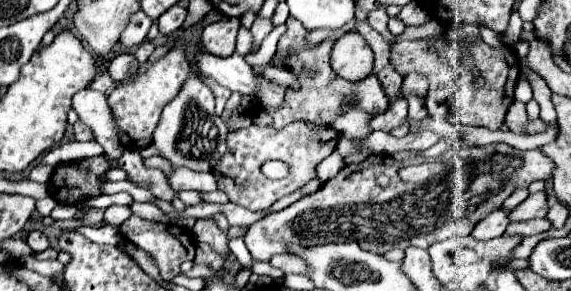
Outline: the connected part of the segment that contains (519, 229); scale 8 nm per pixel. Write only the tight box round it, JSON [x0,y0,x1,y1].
[507,219,550,238]

